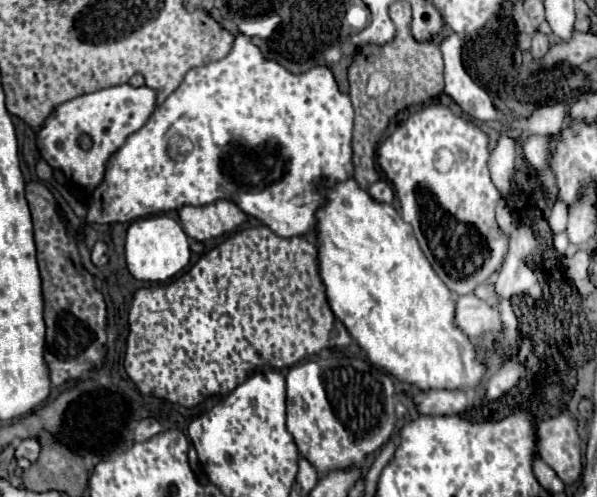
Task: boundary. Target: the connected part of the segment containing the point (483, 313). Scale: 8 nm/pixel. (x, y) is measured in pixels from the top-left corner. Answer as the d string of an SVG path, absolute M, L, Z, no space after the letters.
M461 295L455 301L455 325L469 337L481 337L487 331L499 331L499 311L475 295Z

